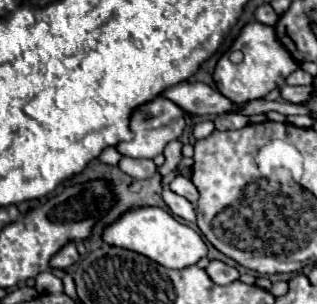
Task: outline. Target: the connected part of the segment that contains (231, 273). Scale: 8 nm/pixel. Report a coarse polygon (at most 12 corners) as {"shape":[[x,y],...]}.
{"shape":[[212,260],[206,268],[216,284],[230,284],[240,276],[236,268],[220,260]]}

